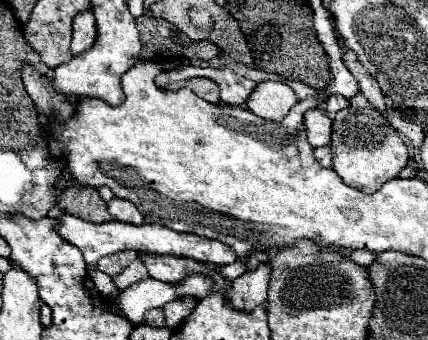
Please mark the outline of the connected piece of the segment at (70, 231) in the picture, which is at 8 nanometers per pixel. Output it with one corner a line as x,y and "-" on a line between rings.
64,215
60,219
58,231
60,231
60,235
64,235
64,239
68,239
72,245
76,245
84,253
84,259
88,263
88,273
90,273
96,289
108,299
116,299
118,289
116,289
112,277
96,269
98,259
104,257
104,255
112,255
112,253
120,253
120,251
126,251
126,249
134,249
138,253
190,257
190,259
196,259
200,263
214,265
214,267
228,265
228,263
236,261
236,255
234,255
232,247
228,247
228,245
224,245
220,241
214,241
214,239
206,239
206,237
194,235
194,233
176,233
176,231
172,231
168,227
162,227
160,223
128,225
128,223
120,223
120,221
110,221
110,223
96,225
96,223
88,223
88,221
82,221
78,217
72,217
72,215

